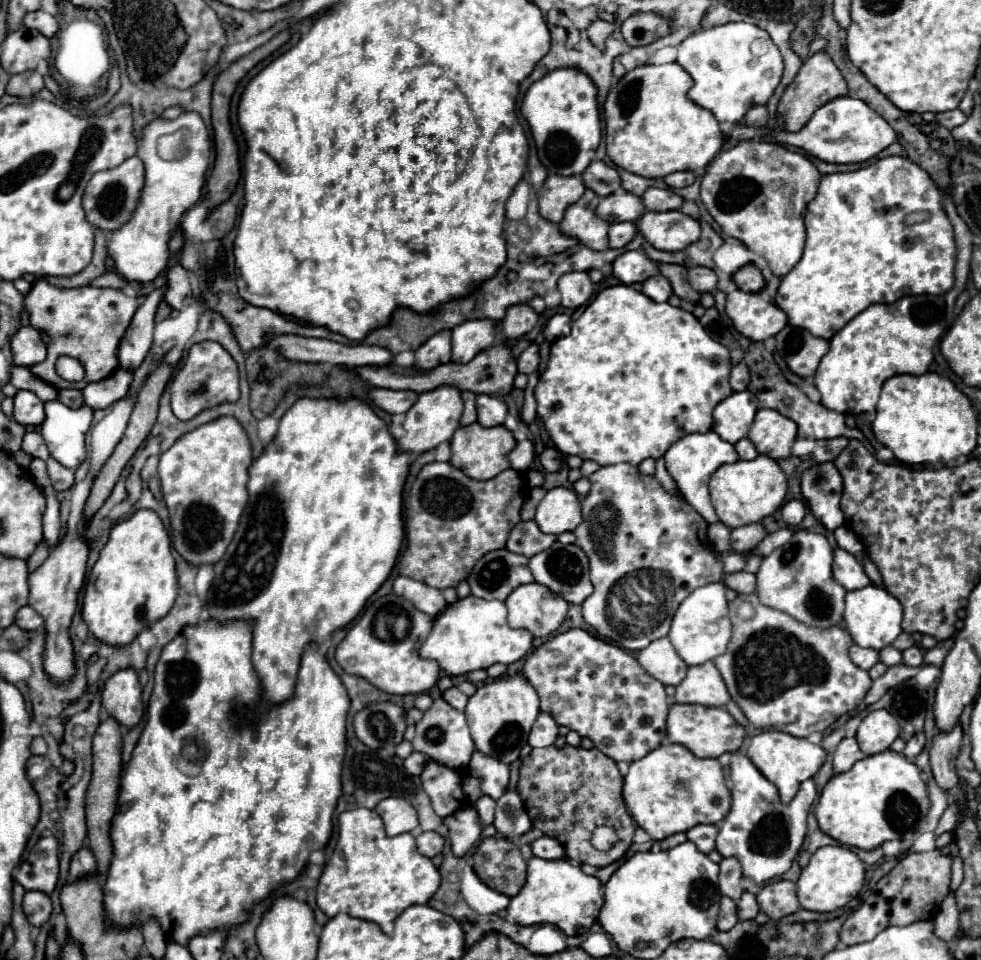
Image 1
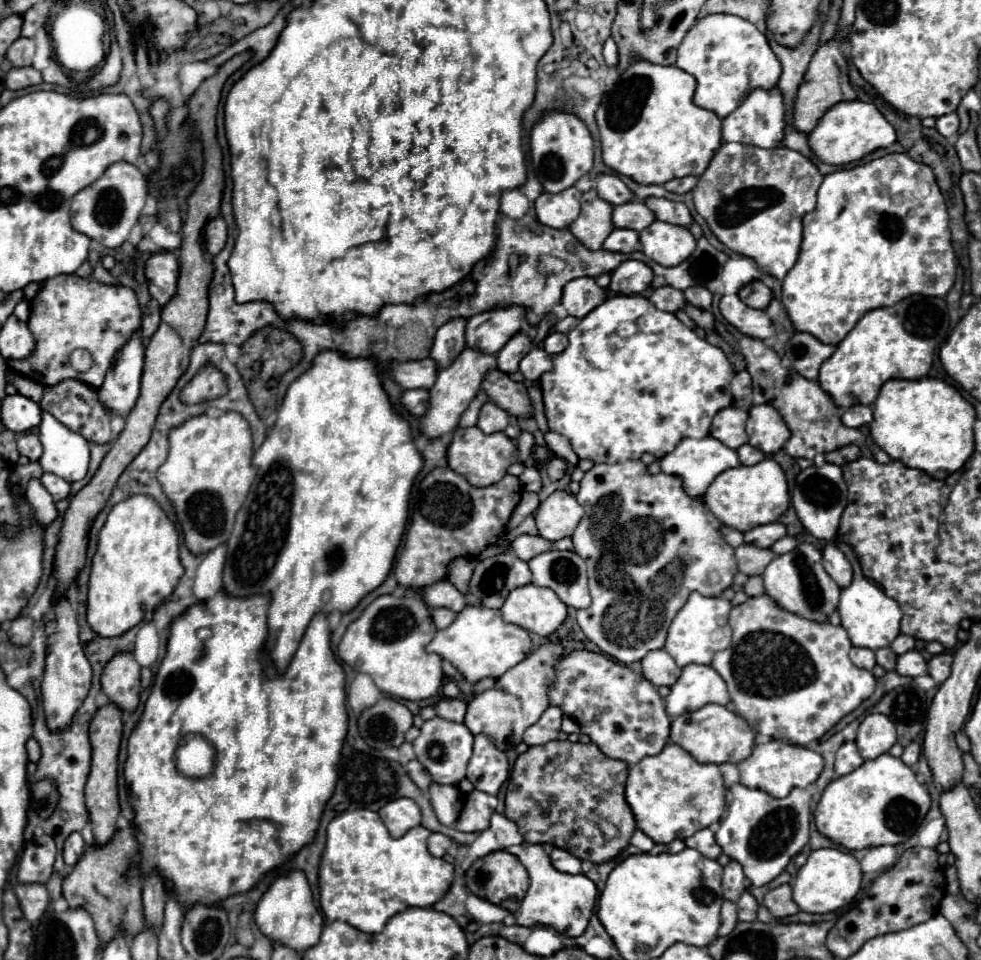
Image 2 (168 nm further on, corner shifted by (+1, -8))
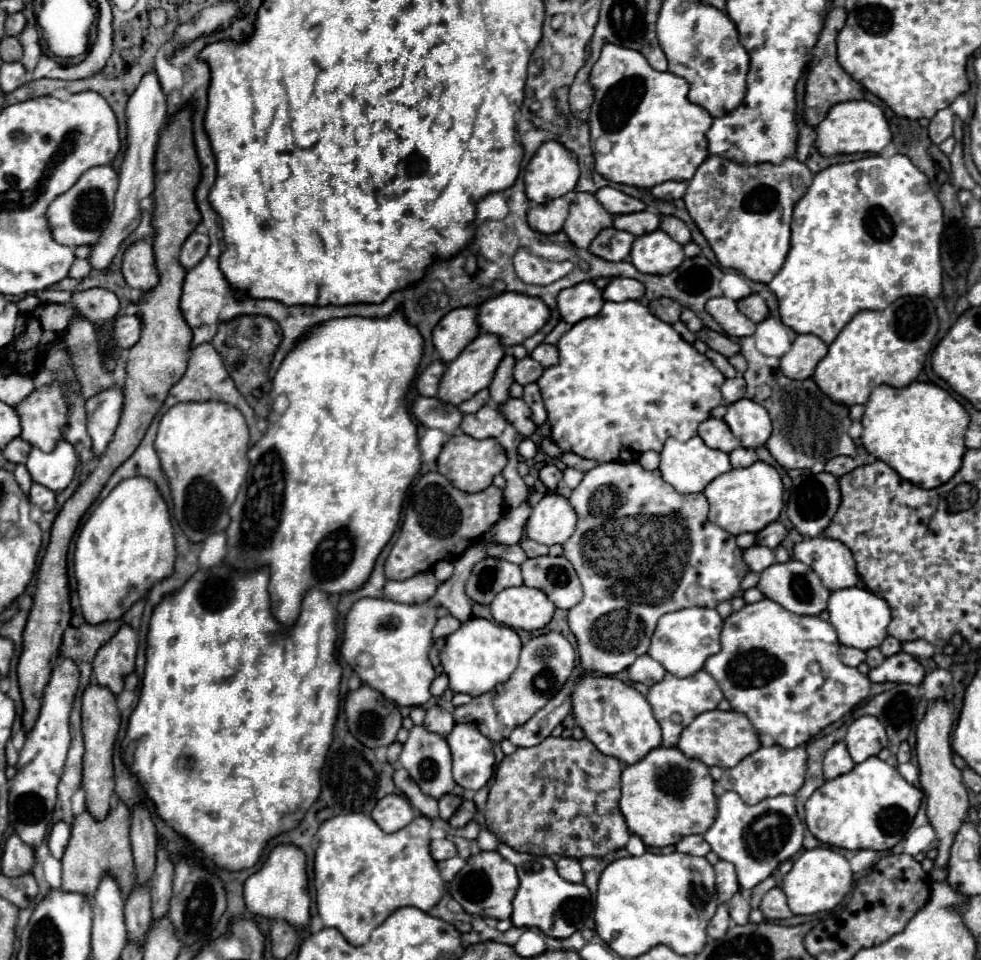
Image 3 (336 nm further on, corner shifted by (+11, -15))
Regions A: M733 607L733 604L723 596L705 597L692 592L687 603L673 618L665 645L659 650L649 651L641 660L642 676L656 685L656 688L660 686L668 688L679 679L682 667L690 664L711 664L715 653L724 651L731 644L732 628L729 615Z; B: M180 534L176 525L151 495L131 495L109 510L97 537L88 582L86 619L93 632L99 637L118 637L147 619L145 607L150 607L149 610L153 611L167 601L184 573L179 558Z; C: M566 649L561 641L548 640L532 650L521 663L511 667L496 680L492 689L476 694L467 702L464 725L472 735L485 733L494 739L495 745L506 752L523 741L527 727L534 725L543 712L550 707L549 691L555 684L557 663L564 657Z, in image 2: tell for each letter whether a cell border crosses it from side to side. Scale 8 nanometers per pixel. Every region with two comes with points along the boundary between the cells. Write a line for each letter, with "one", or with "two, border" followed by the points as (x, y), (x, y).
A: two, border (661, 648), (672, 658), (681, 668)
B: one
C: one

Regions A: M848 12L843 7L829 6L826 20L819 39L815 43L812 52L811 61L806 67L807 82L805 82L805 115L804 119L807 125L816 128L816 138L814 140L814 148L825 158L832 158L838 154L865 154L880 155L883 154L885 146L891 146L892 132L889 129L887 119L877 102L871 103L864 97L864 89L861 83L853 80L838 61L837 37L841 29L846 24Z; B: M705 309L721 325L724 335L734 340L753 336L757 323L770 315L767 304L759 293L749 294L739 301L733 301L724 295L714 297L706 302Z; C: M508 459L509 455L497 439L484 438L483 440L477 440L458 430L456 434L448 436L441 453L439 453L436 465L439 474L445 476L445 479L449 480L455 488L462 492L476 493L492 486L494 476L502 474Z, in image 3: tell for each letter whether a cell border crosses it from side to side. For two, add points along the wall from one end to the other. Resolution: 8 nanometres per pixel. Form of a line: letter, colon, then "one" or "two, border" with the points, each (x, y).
A: two, border (864, 98), (835, 103), (816, 127)
B: two, border (736, 301), (737, 308), (756, 323)
C: one

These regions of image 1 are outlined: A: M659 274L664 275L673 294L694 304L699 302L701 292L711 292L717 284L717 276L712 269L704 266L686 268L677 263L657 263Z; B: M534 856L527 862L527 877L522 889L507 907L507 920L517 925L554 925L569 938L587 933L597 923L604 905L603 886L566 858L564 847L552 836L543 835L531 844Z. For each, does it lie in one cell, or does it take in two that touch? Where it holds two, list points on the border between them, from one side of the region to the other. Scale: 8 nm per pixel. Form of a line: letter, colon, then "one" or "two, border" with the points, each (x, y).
A: two, border (687, 268), (687, 282), (699, 293)
B: two, border (534, 856), (547, 859), (565, 858)

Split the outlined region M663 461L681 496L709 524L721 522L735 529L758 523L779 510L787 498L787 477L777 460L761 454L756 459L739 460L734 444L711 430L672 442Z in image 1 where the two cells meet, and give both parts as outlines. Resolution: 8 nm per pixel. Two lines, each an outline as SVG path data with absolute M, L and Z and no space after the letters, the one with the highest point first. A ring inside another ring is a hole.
M711 430L706 433L691 433L690 435L678 439L678 441L672 442L672 446L670 446L665 455L663 455L663 461L665 461L668 474L670 474L674 482L676 482L677 490L679 490L684 500L686 500L707 523L719 522L712 502L710 502L710 476L714 474L714 471L716 471L718 467L721 467L721 465L739 461L739 456L737 455L736 448L734 448L734 444L724 441L717 433Z
M761 454L756 459L721 465L710 476L709 482L710 502L719 522L729 529L758 523L773 515L786 501L787 491L787 477L778 466L777 460Z

